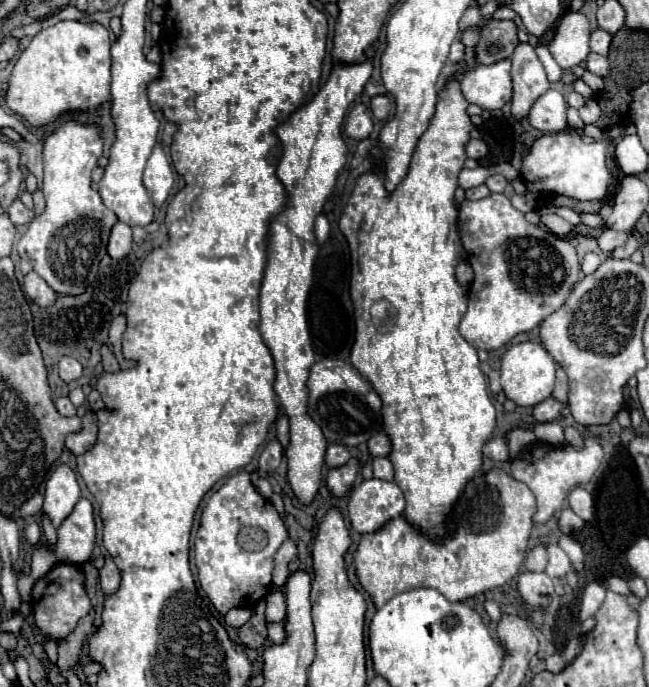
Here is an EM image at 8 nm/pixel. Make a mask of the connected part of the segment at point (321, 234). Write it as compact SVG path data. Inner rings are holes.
M324 214L317 216L314 224L314 233L319 245L323 245L330 234L330 223Z

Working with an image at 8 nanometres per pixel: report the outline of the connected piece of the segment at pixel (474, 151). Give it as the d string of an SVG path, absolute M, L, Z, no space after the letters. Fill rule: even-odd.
M471 139L467 143L467 157L469 159L483 159L487 155L487 143L481 141L481 139Z

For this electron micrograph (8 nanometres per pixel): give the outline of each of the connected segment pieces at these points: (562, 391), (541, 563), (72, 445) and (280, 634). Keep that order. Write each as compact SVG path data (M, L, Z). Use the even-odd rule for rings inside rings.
M557 367L557 381L555 381L553 399L561 401L561 403L567 403L567 375L561 367Z
M543 545L533 547L533 549L527 553L525 569L527 569L527 571L545 571L545 565L547 565L547 551L545 551L545 547L543 547Z
M85 423L83 431L75 433L75 435L69 435L65 439L65 447L73 453L73 455L81 455L85 451L89 451L95 443L95 437L97 437L97 427L95 423Z
M267 623L268 638L275 643L275 645L281 645L285 643L287 639L287 633L283 631L285 629L284 623Z

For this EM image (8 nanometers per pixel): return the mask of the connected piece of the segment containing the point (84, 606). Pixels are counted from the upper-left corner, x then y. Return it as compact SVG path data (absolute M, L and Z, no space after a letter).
M59 563L55 569L51 569L45 577L41 577L33 585L33 619L35 619L35 625L43 633L51 635L53 639L63 639L65 635L69 635L75 629L77 621L89 613L89 609L91 609L91 601L89 601L89 595L85 591L85 575L75 565Z

